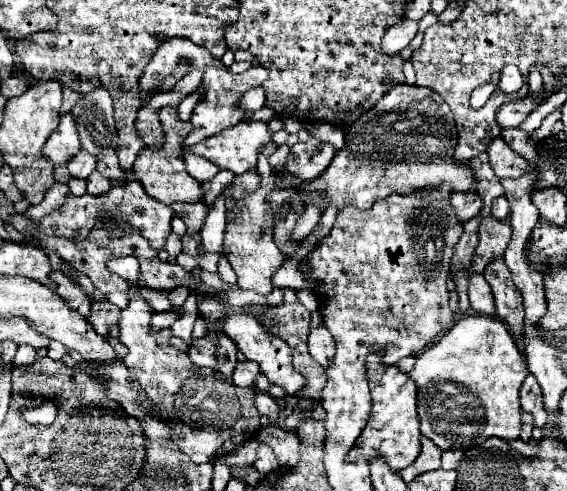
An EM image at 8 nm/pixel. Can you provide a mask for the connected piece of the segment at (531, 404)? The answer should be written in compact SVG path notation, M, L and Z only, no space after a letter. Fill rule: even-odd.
M531 373L525 378L525 382L523 382L523 386L521 386L519 400L521 400L521 408L523 408L525 412L531 412L531 414L535 416L533 426L543 428L543 426L549 422L549 414L547 414L547 410L545 410L545 406L543 406L541 388Z

